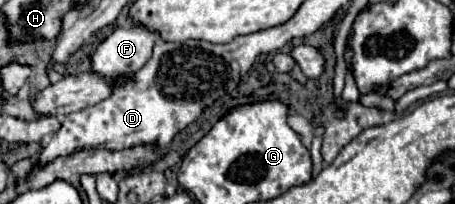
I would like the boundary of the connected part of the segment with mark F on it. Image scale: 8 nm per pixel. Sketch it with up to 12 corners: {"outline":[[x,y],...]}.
{"outline":[[117,27],[91,55],[107,81],[149,61],[157,33]]}

